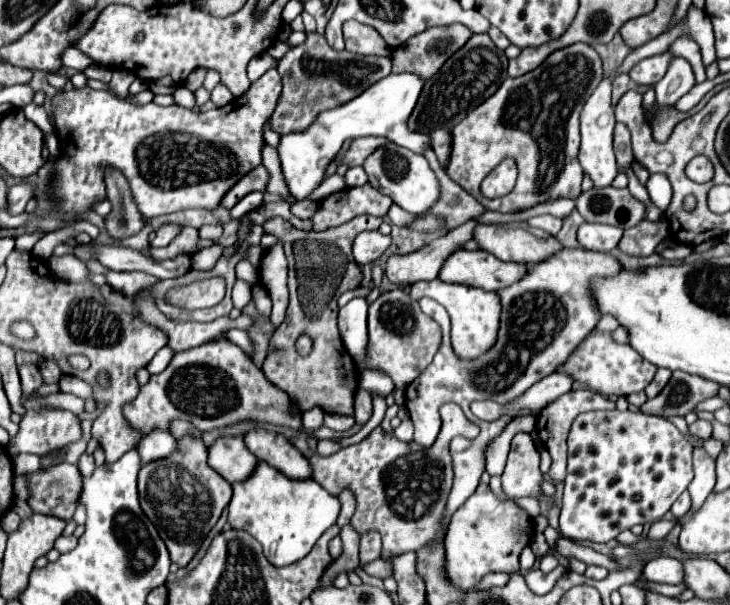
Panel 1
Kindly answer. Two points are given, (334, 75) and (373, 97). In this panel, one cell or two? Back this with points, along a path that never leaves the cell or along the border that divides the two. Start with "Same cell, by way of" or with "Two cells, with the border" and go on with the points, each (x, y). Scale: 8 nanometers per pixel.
Two cells, with the border (283, 136), (307, 130), (322, 112), (342, 107), (342, 104), (357, 98), (365, 89), (370, 88), (372, 84), (379, 82), (382, 78), (392, 73)

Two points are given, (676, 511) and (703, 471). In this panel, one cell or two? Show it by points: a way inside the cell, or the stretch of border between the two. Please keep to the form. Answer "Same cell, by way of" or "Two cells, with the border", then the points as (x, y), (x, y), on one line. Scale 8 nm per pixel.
Two cells, with the border (679, 521), (679, 519), (682, 519), (691, 508), (691, 496), (690, 493), (687, 491)

